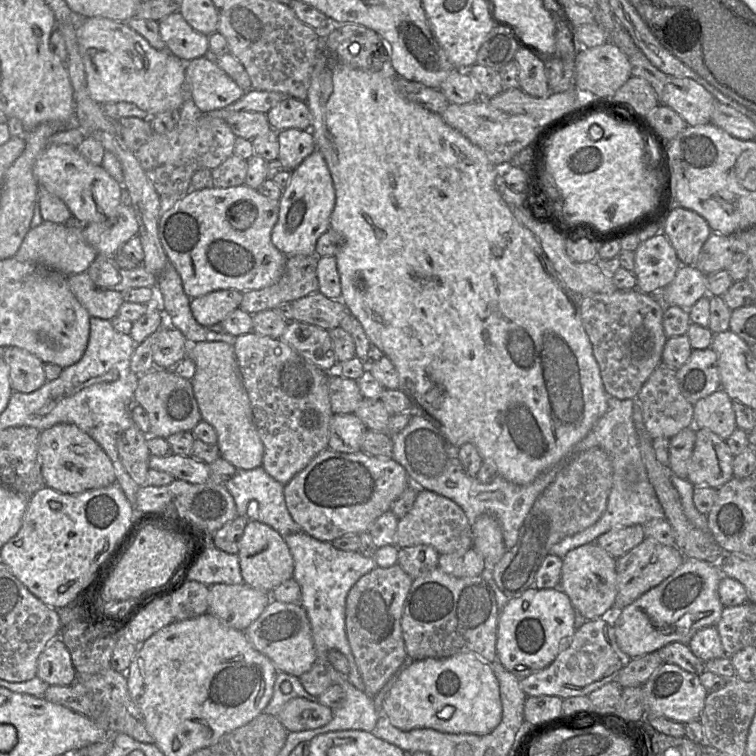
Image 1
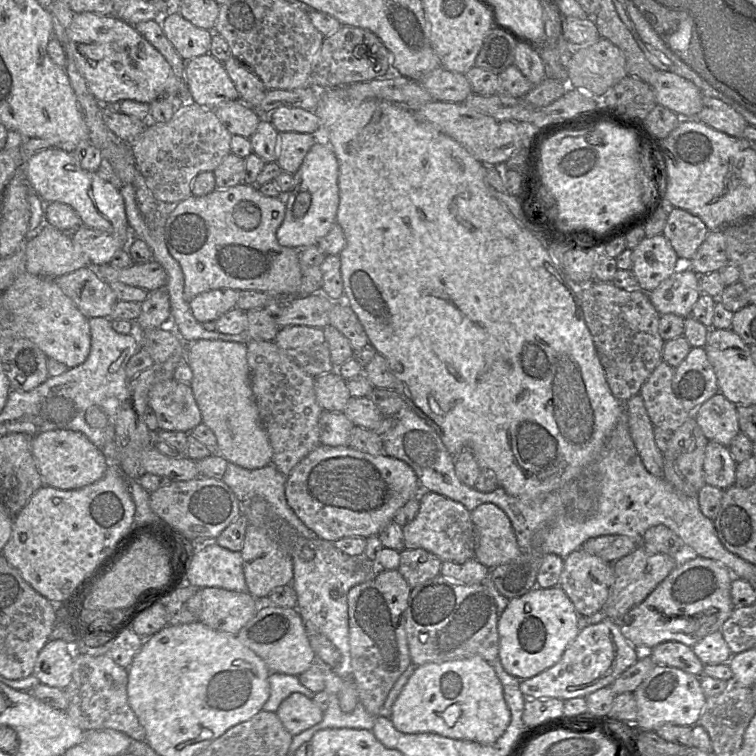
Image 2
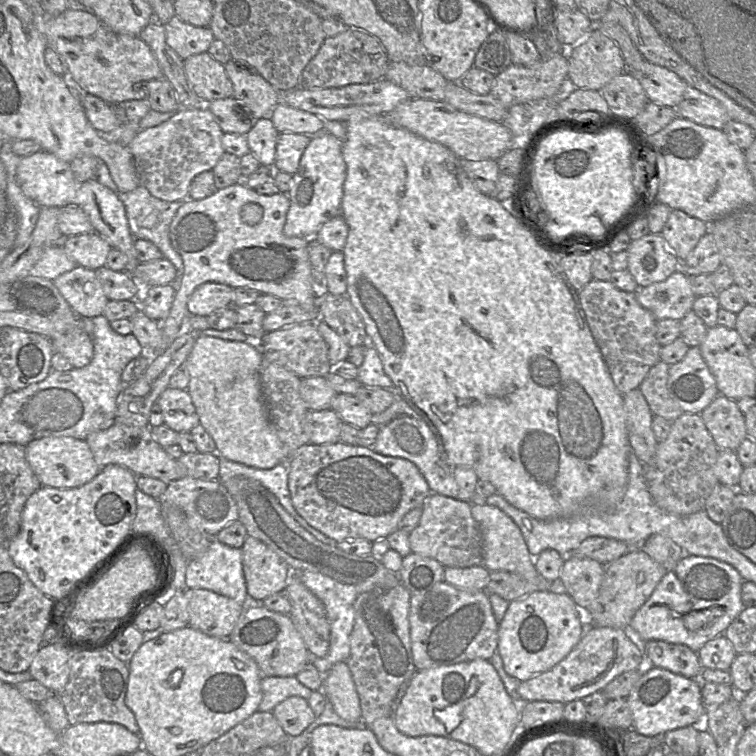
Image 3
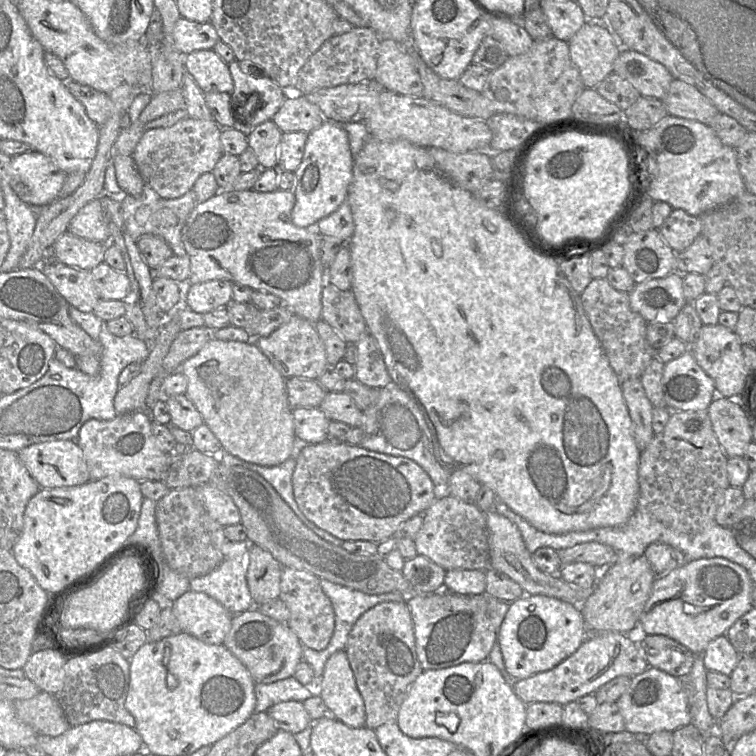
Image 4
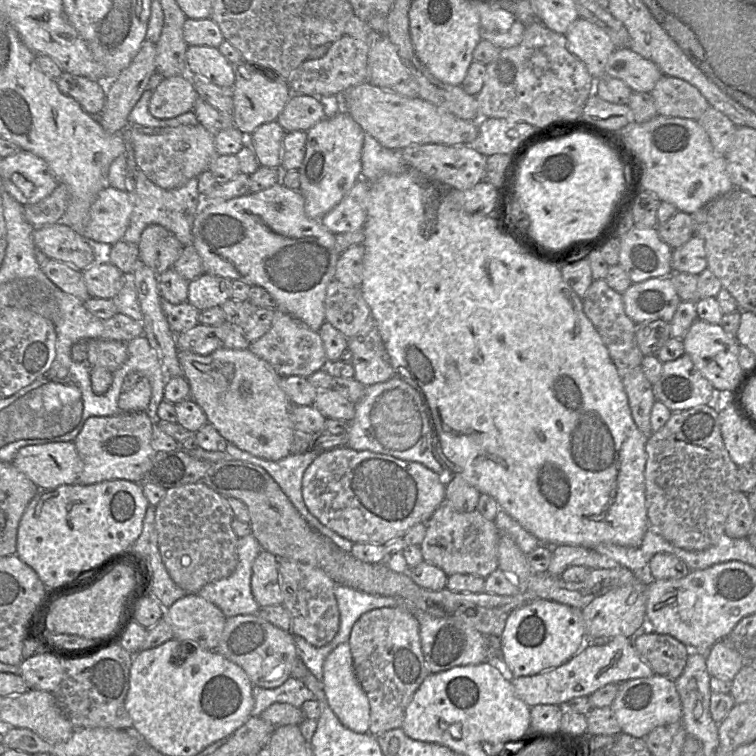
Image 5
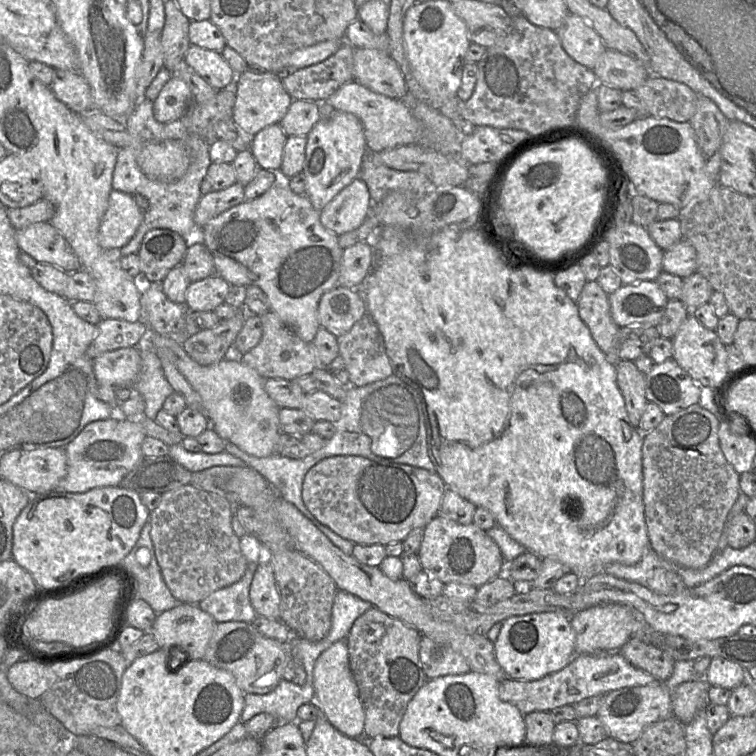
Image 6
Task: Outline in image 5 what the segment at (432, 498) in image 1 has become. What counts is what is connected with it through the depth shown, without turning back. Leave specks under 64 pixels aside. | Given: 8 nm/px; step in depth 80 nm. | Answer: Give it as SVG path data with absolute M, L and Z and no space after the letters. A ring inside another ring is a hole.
M443 503L426 522L426 533L419 547L423 560L440 568L447 576L453 574L472 574L485 579L492 572L499 569L498 542L499 532L495 527L494 521L484 518L477 509L462 513Z

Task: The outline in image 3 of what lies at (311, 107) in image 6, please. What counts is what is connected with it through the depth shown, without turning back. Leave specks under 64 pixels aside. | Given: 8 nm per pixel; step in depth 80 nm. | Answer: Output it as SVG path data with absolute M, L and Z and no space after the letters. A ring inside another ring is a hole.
M281 103L272 110L269 119L279 133L316 136L323 132L325 125L325 121L320 117Z

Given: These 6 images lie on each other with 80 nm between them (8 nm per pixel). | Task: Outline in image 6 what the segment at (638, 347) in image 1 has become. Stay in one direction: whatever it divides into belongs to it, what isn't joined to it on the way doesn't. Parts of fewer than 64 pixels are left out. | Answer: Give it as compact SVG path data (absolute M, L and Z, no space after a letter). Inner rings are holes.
M587 281L580 293L577 307L580 318L588 327L598 347L616 365L619 361L622 361L618 356L619 327L612 319L608 296L597 281Z

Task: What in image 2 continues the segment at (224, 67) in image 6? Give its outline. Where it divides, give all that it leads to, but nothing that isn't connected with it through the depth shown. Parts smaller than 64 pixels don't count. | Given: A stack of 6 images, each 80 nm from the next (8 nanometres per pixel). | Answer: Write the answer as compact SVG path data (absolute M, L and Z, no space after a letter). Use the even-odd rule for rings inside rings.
M207 53L185 62L189 100L204 108L238 100L239 94L223 63Z

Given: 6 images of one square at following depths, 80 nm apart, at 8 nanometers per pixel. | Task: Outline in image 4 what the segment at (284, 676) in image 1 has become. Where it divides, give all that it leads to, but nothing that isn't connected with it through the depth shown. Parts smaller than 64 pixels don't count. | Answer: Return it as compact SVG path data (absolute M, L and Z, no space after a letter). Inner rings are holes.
M293 676L273 683L255 683L255 712L266 712L280 702L303 702L313 696L313 689L299 683Z

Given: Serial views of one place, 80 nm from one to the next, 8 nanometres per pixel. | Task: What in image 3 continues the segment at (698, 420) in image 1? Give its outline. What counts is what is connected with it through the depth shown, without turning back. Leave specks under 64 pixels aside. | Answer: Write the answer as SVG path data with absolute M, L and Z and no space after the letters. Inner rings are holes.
M718 394L700 413L719 449L736 451L748 436L743 413L745 404L752 403L739 403Z

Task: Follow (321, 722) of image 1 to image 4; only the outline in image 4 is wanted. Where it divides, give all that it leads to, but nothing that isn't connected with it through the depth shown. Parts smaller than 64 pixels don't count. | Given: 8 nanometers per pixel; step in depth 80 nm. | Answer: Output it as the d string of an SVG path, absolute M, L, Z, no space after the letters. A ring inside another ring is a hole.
M286 701L270 707L266 712L280 730L292 734L304 730L312 721L302 702Z

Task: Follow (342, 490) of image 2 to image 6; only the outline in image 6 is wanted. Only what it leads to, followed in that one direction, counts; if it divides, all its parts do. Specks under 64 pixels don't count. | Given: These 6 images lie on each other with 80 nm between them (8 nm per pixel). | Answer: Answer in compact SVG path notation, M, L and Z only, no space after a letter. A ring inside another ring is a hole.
M332 456L325 458L311 467L305 475L302 485L302 499L311 514L324 526L336 535L352 542L354 545L387 546L391 543L402 542L414 529L423 529L439 513L444 493L447 489L444 481L437 473L431 473L423 468L417 468L406 464L381 464L362 456Z

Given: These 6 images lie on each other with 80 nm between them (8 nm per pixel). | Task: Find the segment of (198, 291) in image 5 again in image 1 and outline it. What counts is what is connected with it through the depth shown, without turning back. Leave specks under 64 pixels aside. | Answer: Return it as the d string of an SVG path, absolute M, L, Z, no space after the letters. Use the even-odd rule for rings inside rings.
M221 289L192 298L190 308L195 320L204 327L221 323L240 307L242 293L235 289Z

